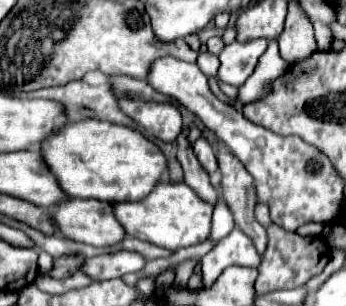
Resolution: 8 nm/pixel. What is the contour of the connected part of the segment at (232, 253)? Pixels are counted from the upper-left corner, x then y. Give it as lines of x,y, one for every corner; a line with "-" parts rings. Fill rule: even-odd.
235,228
229,236
219,240
201,260
201,274
203,274
203,286
209,286
217,280
217,276
227,266
259,266
259,256
249,242
249,236
245,236
239,228

